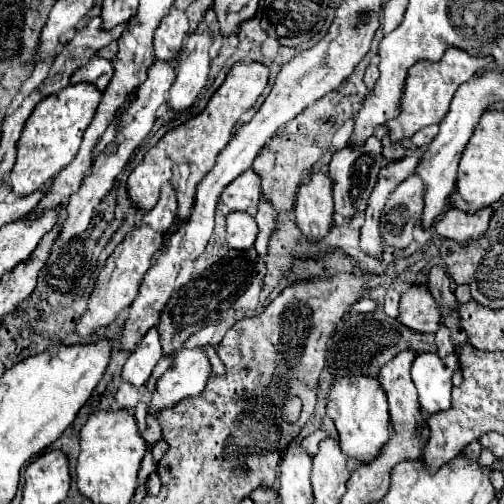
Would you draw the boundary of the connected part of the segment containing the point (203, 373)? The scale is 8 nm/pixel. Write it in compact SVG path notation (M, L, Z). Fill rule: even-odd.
M182 349L172 367L156 381L156 389L148 403L148 415L158 415L174 407L188 395L200 395L210 375L210 363L204 349Z

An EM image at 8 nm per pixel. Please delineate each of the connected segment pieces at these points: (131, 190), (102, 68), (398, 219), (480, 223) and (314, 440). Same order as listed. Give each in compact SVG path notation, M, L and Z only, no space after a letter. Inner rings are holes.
M256 61L234 63L226 75L226 81L210 97L206 109L200 115L182 123L180 127L168 131L158 141L156 147L150 147L144 153L142 163L134 167L134 171L130 173L130 177L126 181L128 197L138 211L146 213L148 209L152 209L160 197L162 183L170 181L172 187L176 189L176 197L178 197L178 213L176 213L178 221L182 223L182 219L186 219L186 215L190 215L198 181L212 169L218 153L228 145L228 141L232 137L232 127L238 123L240 115L244 111L248 111L256 103L260 93L264 91L264 87L268 83L268 73L270 73L268 67L264 67L262 63L256 63Z
M94 57L90 59L90 63L86 63L72 75L70 83L76 83L76 85L68 85L62 91L48 95L36 105L36 109L32 111L32 115L24 125L22 137L18 141L18 157L10 171L10 183L16 197L24 197L42 189L52 177L56 177L76 157L78 147L82 143L82 135L90 125L96 113L96 107L100 103L100 95L102 95L100 91L106 89L112 75L114 75L112 61L104 57ZM90 83L94 83L100 91L94 89Z
M410 175L404 183L400 183L384 211L382 211L382 239L386 245L394 249L404 249L412 241L412 229L422 215L424 207L424 183L418 175Z
M452 207L434 223L434 227L440 237L452 239L458 245L468 245L470 241L482 239L482 233L486 233L486 229L488 229L490 217L492 217L490 207L480 209L472 215Z
M314 431L312 435L304 437L300 443L302 443L302 447L306 447L306 453L308 453L310 457L314 457L316 451L318 451L318 443L320 443L320 439L324 439L324 437L326 437L326 431Z

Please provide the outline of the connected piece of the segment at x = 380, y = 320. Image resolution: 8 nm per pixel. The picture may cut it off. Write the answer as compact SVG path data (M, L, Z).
M376 309L372 313L348 313L342 323L336 327L328 351L326 351L326 365L332 377L346 377L346 375L370 375L376 377L378 369L392 361L400 351L414 349L414 351L436 351L434 335L422 335L406 329L396 319L388 317L384 311Z

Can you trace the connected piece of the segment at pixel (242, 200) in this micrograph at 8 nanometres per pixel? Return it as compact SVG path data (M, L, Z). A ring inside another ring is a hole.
M248 169L240 177L236 177L224 191L220 201L230 211L248 211L250 207L258 207L258 201L262 197L260 177Z

